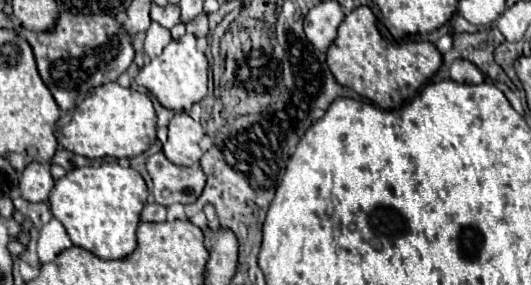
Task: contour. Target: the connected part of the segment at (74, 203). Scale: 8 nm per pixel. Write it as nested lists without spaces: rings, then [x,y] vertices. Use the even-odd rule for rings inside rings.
[[[102,162],[98,166],[82,166],[82,168],[72,168],[64,178],[56,180],[56,186],[50,192],[50,210],[54,218],[58,218],[72,244],[90,250],[98,258],[104,260],[116,260],[116,258],[126,258],[138,248],[136,240],[136,228],[140,224],[140,212],[148,200],[148,186],[140,172],[134,168],[124,168],[118,162]]]

